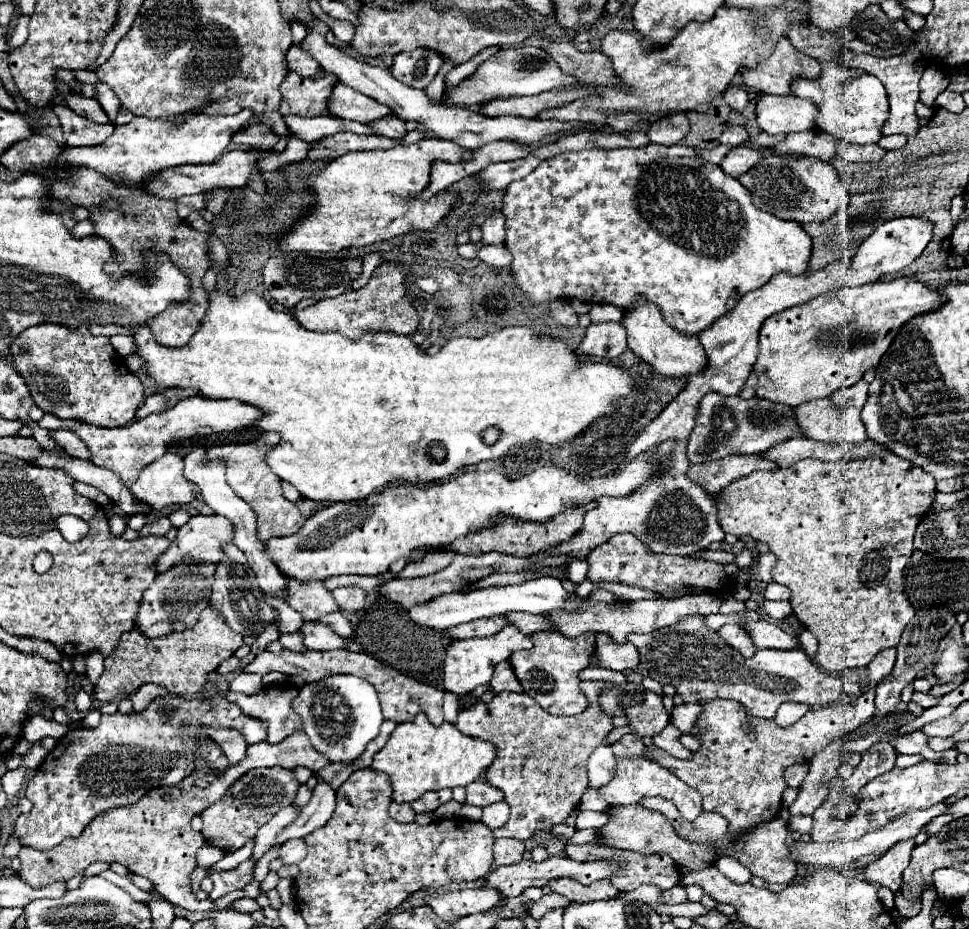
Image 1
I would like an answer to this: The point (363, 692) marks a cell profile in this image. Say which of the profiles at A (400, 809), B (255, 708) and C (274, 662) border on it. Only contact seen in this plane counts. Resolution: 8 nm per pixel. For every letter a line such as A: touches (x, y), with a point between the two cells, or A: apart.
A: apart
B: touches (294, 710)
C: touches (357, 676)

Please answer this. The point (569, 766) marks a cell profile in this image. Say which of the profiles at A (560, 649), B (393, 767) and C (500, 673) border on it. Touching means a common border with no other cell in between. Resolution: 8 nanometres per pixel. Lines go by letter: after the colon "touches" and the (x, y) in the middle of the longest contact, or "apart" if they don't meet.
A: touches (559, 715)
B: touches (479, 737)
C: touches (500, 692)

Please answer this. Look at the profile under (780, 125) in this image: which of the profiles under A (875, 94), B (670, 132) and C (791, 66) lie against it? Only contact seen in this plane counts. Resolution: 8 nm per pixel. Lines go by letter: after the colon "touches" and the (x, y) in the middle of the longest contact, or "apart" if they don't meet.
A: touches (811, 102)
B: apart
C: touches (776, 94)

